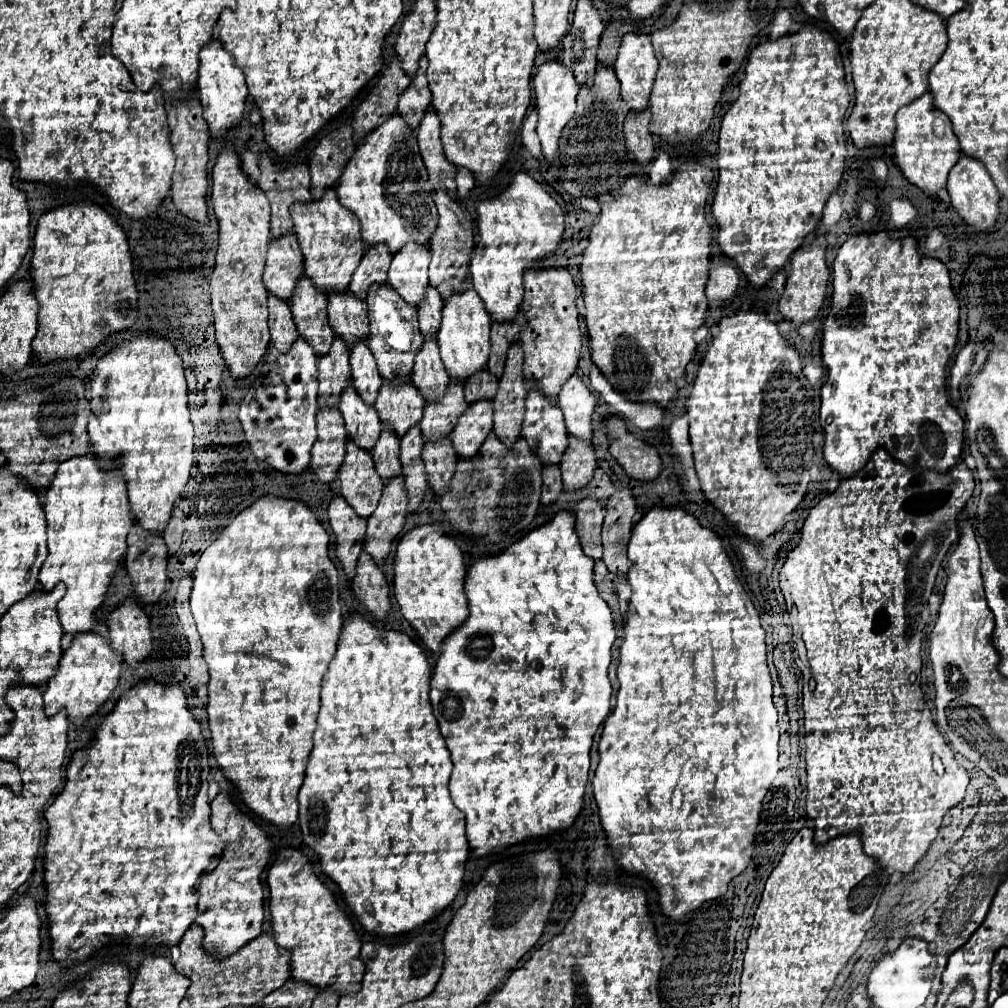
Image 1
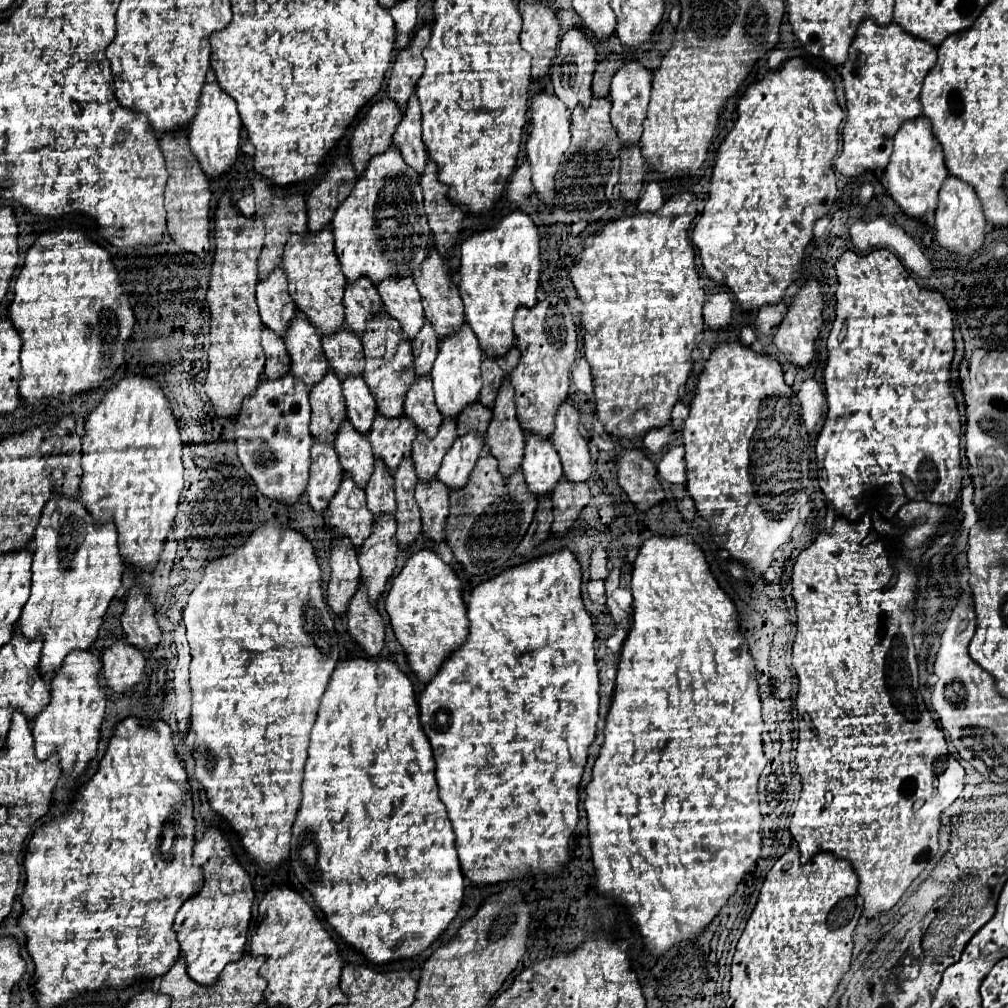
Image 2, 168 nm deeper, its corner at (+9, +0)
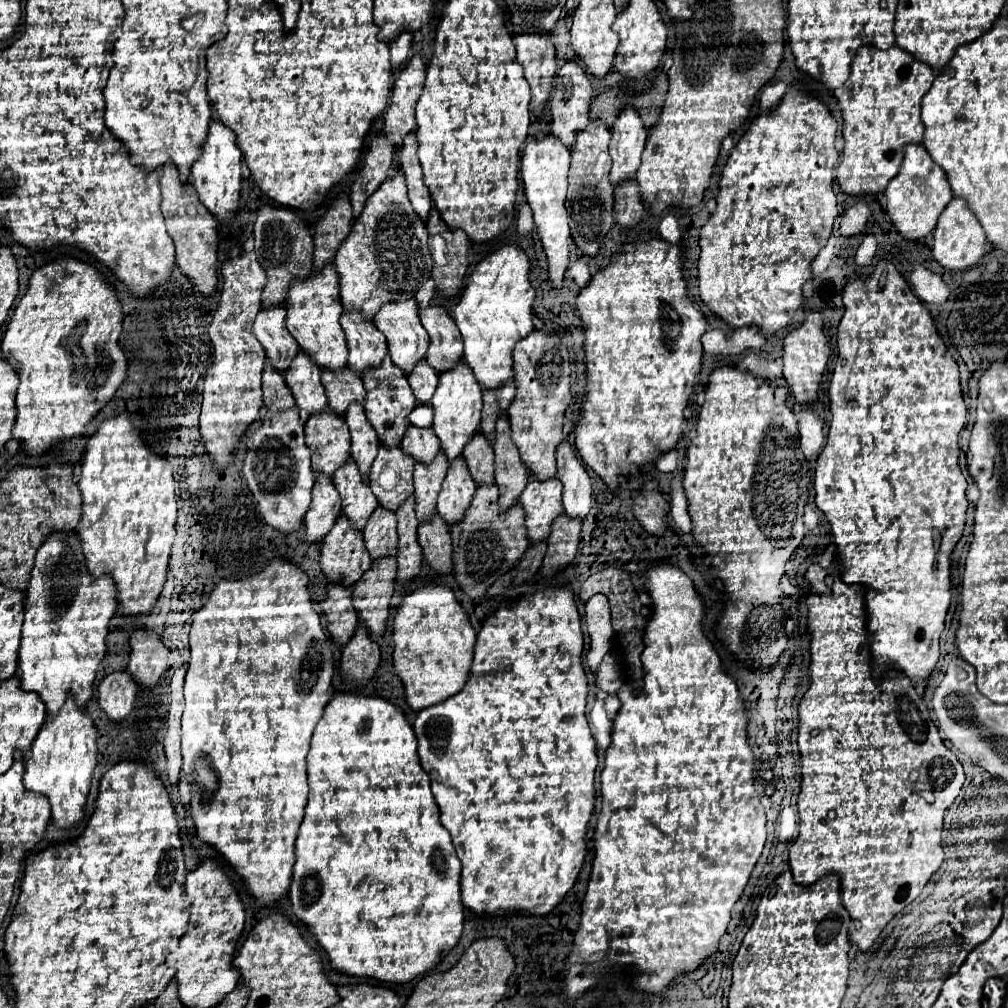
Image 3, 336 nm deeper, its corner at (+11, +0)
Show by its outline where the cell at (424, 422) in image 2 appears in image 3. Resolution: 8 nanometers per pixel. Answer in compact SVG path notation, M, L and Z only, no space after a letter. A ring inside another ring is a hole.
M408 425L408 431L400 443L402 451L412 455L414 459L422 461L422 463L430 463L436 453L440 451L440 439L436 439L436 433L432 431L432 427L416 427L416 425Z

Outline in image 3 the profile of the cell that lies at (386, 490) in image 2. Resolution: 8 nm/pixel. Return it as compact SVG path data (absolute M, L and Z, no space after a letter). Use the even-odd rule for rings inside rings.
M380 505L376 507L376 511L372 511L364 527L364 541L372 559L378 559L384 555L396 555L396 543L398 543L396 523L398 523L396 513Z

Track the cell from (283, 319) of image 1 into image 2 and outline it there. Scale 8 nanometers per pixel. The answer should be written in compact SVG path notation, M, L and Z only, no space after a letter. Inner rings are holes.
M270 329L262 331L262 349L266 355L264 375L268 381L284 377L290 371L290 357L286 353L282 337L274 335Z

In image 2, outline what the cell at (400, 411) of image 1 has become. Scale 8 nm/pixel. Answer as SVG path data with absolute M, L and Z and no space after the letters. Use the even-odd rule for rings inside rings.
M378 413L368 437L372 443L374 459L380 459L390 475L394 475L400 461L412 453L412 441L416 439L416 435L418 429L414 427L414 423L410 423L410 419L386 419Z

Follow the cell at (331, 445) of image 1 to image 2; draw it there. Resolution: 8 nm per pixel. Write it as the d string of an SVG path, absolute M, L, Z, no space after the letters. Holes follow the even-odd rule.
M314 443L310 481L306 493L316 513L324 513L328 509L328 503L336 495L340 481L342 469L334 447L326 447L326 443Z

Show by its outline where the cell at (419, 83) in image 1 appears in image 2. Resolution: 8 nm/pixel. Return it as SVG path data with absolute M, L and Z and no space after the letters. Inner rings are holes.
M414 95L410 97L408 111L394 133L394 147L402 153L402 159L406 161L406 165L410 165L418 175L422 175L426 169L426 147L422 143L420 119L422 115L418 107L418 97Z

